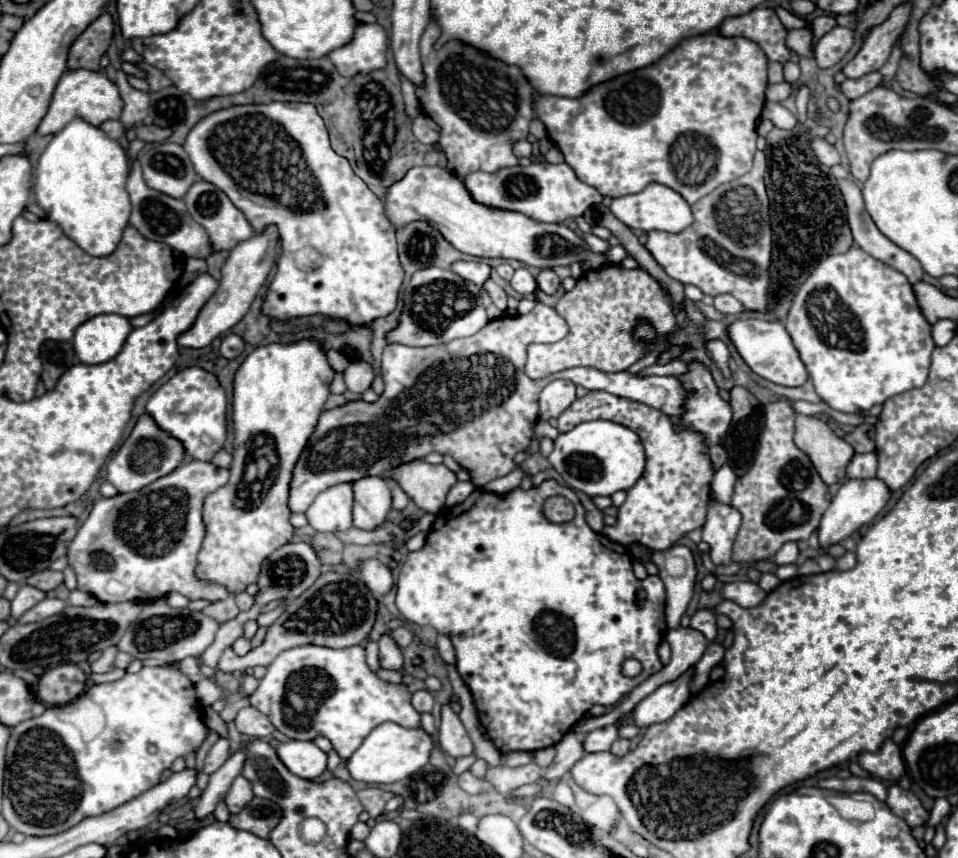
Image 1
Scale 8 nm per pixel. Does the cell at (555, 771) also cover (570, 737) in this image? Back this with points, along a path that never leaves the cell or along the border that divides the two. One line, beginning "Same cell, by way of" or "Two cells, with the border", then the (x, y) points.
Same cell, by way of (572, 755)

